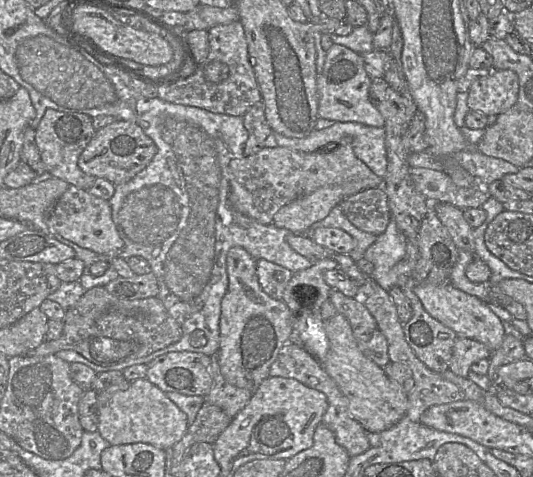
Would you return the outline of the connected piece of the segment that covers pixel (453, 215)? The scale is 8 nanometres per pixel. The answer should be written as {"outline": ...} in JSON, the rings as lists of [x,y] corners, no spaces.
{"outline":[[[434,202],[435,213],[459,250],[470,252],[475,257],[473,230],[463,216],[463,211],[449,203]]]}

